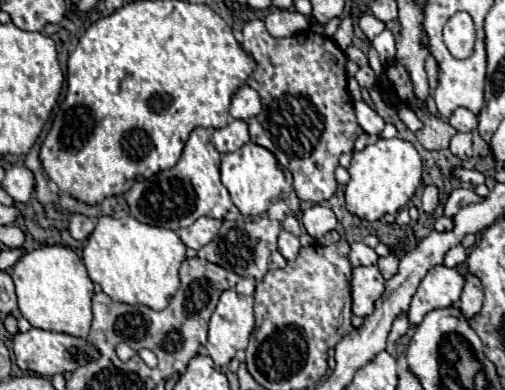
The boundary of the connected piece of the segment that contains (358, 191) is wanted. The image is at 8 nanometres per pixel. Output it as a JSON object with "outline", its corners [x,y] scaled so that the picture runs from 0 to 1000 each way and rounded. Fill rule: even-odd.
{"outline":[[[790,351],[782,356],[750,356],[727,372],[719,387],[699,392],[699,413],[691,428],[691,469],[683,474],[683,531],[691,546],[711,562],[747,567],[758,551],[782,551],[798,536],[822,490],[834,479],[838,423],[826,382]]]}

